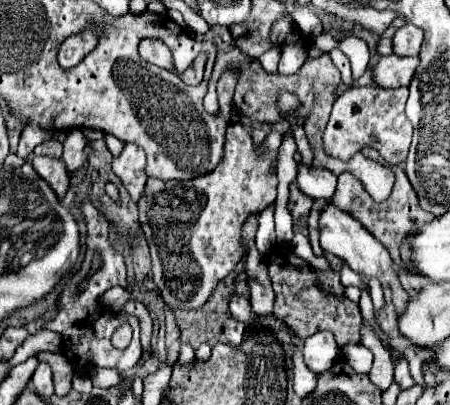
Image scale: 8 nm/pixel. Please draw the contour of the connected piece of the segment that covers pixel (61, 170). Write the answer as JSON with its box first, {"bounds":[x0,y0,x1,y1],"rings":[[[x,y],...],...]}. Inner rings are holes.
{"bounds":[32,156,70,198],"rings":[[[34,156],[32,164],[34,164],[34,170],[56,190],[56,194],[64,198],[70,186],[70,176],[68,176],[68,168],[64,160],[54,156]]]}

